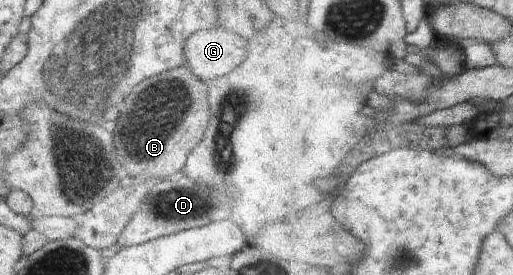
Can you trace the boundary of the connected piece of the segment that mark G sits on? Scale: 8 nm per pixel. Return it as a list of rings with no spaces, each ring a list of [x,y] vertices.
[[[198,31],[184,43],[188,67],[204,81],[232,73],[246,59],[246,41],[230,31]]]

